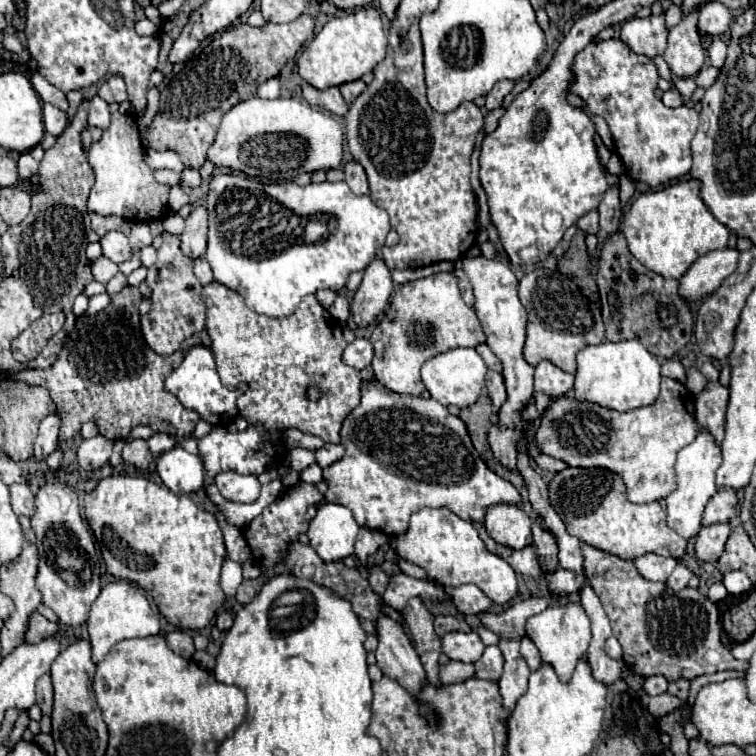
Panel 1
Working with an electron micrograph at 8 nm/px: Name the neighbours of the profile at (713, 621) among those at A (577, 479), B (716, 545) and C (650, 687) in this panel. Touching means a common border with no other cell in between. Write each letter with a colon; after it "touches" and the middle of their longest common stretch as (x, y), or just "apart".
A: touches (606, 552)
B: apart
C: touches (658, 674)

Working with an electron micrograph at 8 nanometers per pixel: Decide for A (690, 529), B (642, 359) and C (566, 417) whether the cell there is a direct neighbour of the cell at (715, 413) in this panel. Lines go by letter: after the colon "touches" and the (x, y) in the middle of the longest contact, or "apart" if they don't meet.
A: touches (711, 436)
B: apart
C: touches (694, 414)

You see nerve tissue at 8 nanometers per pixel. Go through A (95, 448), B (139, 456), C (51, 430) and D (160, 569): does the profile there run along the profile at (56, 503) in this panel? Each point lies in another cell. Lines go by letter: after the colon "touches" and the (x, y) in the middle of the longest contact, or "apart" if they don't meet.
A: apart
B: apart
C: apart
D: touches (83, 515)

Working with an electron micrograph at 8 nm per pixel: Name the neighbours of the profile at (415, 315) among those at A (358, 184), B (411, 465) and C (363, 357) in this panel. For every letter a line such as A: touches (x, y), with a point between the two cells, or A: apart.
A: apart
B: touches (393, 391)
C: touches (373, 349)

